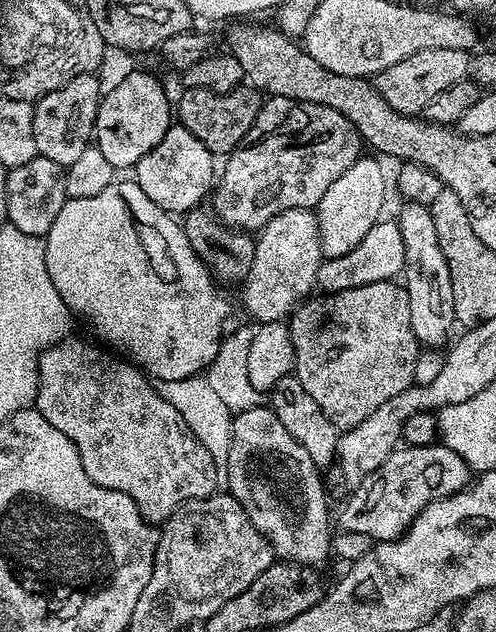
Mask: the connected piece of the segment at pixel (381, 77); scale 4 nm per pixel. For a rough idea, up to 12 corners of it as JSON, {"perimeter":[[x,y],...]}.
{"perimeter":[[469,51],[414,52],[375,75],[399,114],[423,115],[450,84],[465,81]]}

